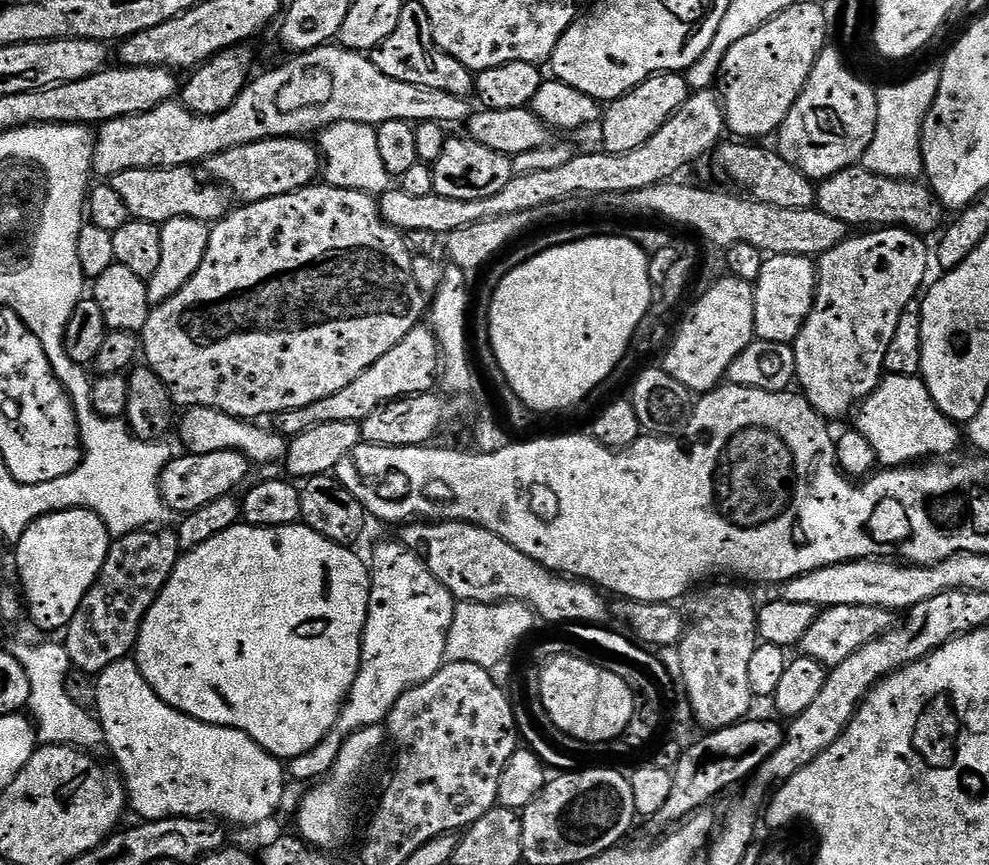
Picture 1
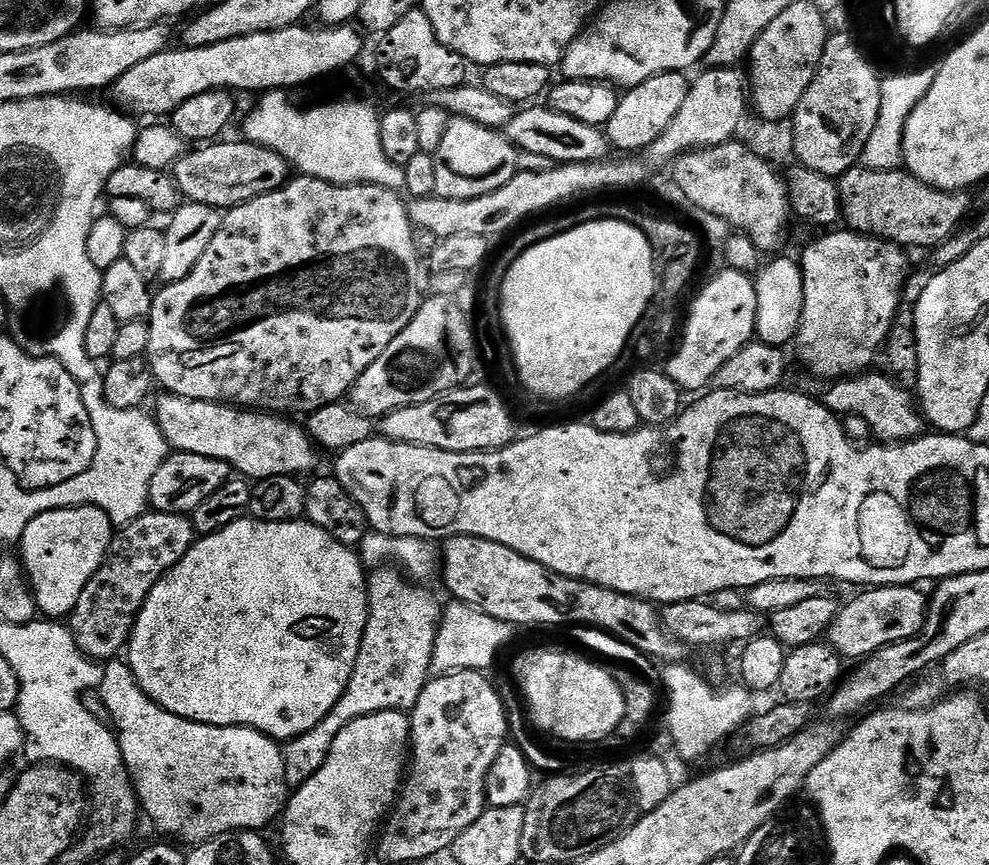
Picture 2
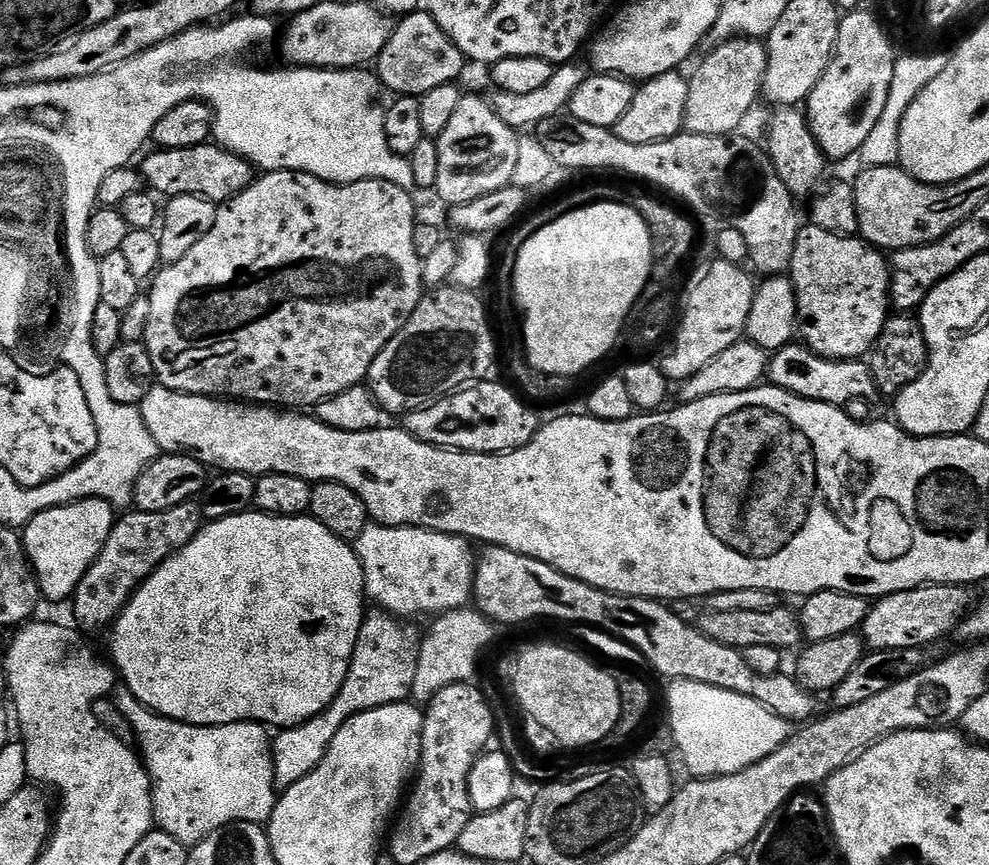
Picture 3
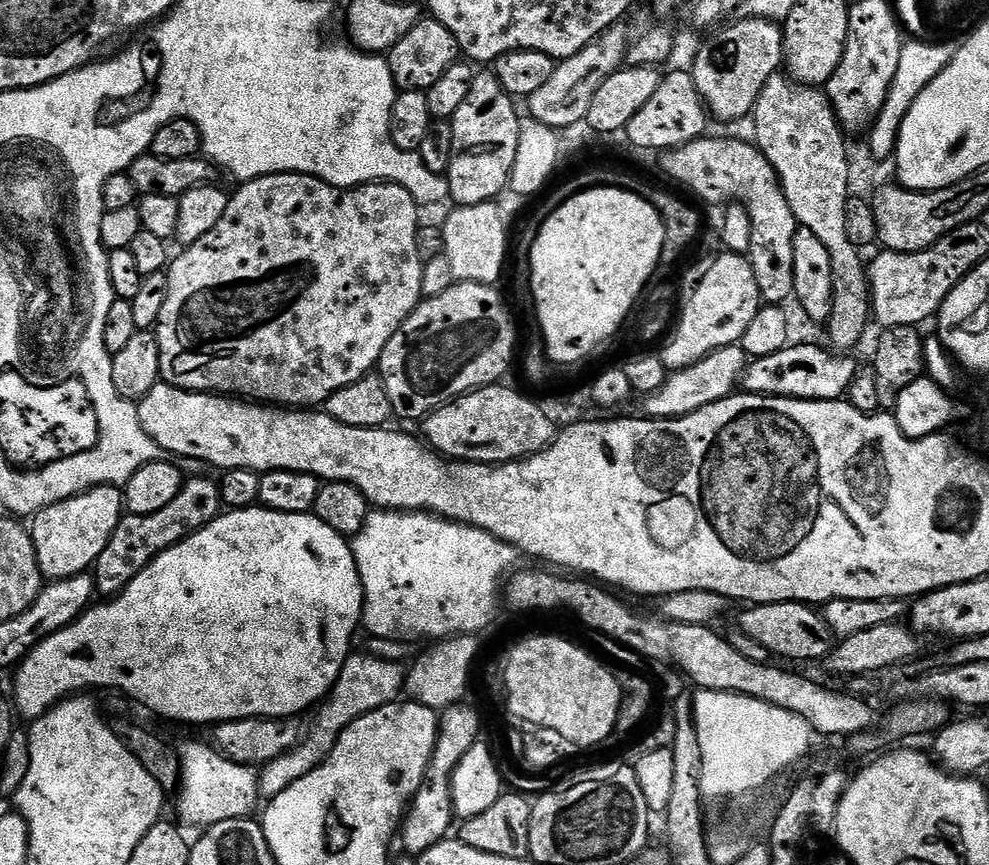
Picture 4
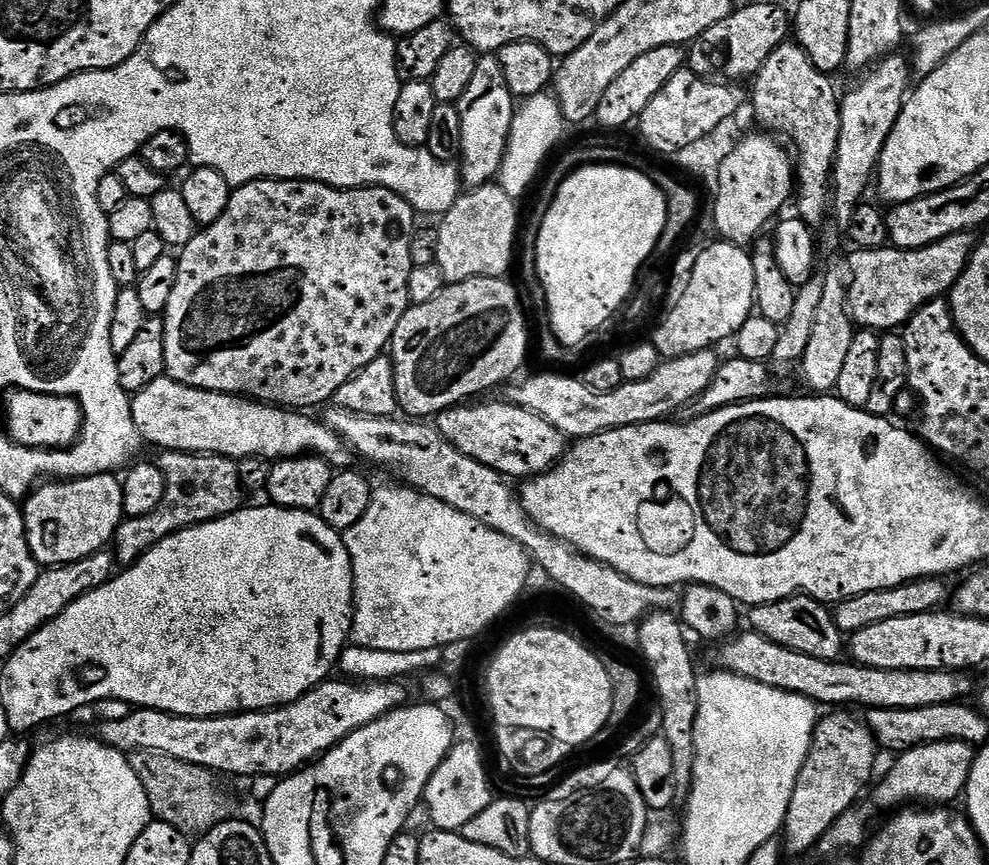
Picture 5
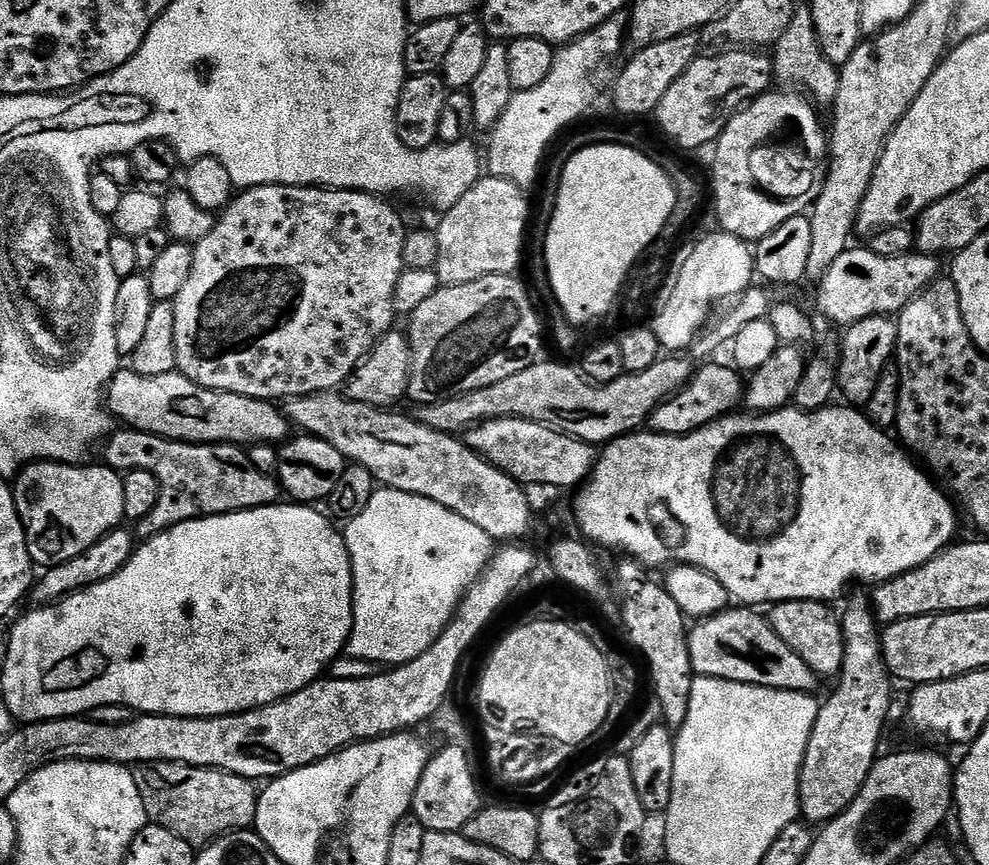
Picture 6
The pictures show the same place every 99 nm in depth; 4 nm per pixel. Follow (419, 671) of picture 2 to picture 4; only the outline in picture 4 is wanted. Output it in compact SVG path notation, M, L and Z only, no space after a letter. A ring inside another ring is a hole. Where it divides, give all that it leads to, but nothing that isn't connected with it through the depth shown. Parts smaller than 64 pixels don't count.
M367 654L349 655L347 662L338 674L336 684L328 693L323 704L315 713L316 721L309 732L303 733L302 739L293 748L286 750L269 764L263 765L258 772L258 792L265 801L273 800L286 786L294 786L298 778L306 778L325 758L332 753L334 746L340 740L340 735L348 729L358 718L370 714L387 704L397 703L405 691L405 669L399 663L390 660L378 660Z

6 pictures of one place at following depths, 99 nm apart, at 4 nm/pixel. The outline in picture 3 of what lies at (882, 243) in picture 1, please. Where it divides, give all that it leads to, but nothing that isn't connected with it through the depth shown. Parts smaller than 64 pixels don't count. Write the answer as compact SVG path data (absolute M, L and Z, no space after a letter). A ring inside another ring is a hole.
M808 222L801 227L798 242L794 242L790 279L796 288L796 319L806 347L828 360L867 357L890 315L889 257L863 238L835 236Z

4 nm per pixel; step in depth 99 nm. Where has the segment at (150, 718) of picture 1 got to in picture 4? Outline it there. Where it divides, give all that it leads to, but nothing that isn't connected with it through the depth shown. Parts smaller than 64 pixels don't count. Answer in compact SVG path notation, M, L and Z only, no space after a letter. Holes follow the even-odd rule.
M188 740L178 748L180 760L180 782L176 808L188 824L211 826L227 820L238 820L249 815L248 812L258 801L258 772L255 767L239 764L216 751L211 743L199 744Z

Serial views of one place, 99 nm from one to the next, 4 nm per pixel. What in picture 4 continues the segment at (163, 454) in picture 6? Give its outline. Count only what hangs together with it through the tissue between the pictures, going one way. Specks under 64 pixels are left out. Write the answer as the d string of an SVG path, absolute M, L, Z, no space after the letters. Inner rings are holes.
M204 476L185 479L180 493L170 506L162 506L158 514L149 516L121 515L118 526L106 542L106 550L98 554L94 565L96 590L101 597L119 596L126 587L156 556L161 556L168 548L173 548L179 540L185 540L193 532L202 530L217 516L221 515L220 486L215 479L207 480Z

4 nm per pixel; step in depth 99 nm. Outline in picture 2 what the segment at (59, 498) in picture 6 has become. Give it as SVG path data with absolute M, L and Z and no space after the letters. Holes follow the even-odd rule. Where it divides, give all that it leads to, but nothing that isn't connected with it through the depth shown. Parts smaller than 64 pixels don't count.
M91 506L55 508L46 514L38 514L38 518L34 518L30 522L30 526L26 526L18 545L18 556L23 563L24 573L28 576L28 583L32 586L36 607L45 617L71 617L78 598L82 598L82 590L86 590L86 582L90 582L90 578L94 578L98 566L102 566L113 535L112 520L102 509Z

